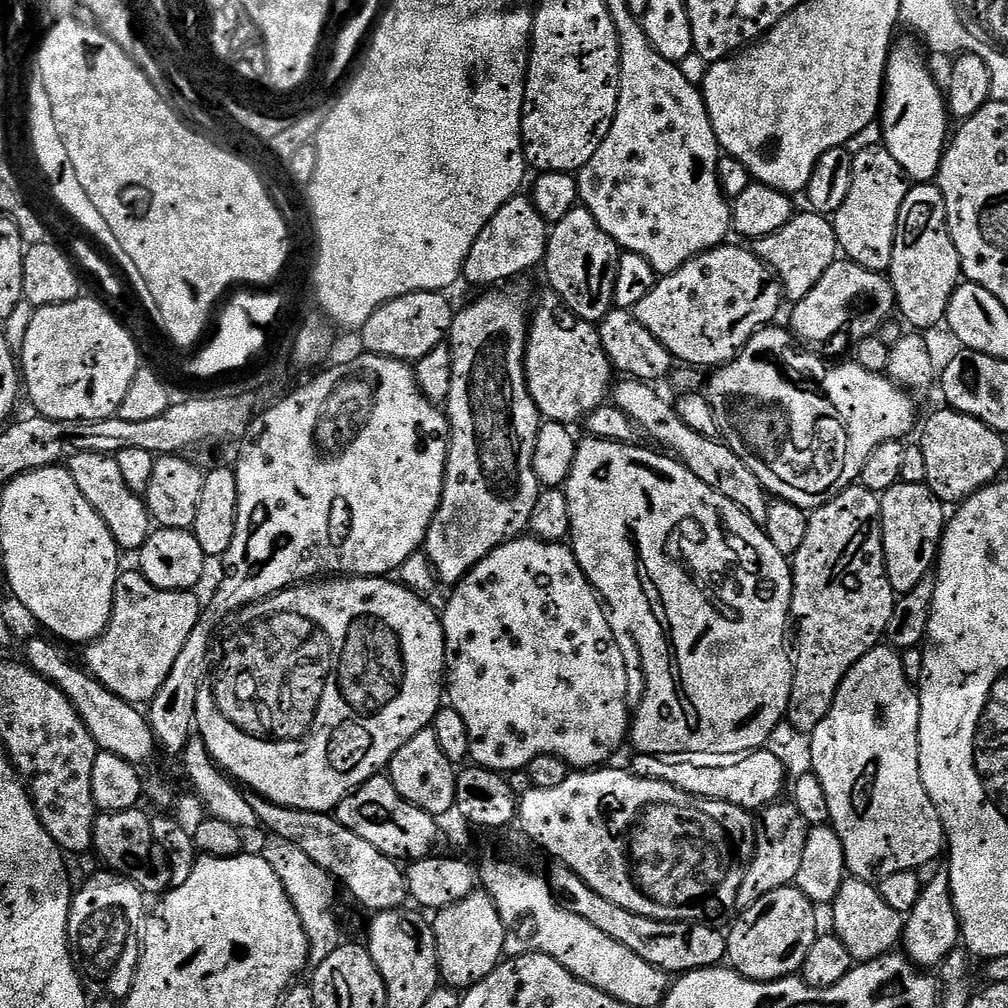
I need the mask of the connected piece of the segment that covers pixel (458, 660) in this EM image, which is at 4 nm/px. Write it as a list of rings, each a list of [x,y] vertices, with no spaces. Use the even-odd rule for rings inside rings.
[[[524,534],[514,540],[499,544],[493,552],[486,554],[464,579],[451,589],[452,597],[442,608],[444,622],[444,659],[446,661],[446,700],[451,708],[462,714],[466,730],[470,734],[468,751],[473,765],[489,768],[491,772],[507,774],[527,769],[528,764],[539,756],[557,756],[568,763],[572,770],[595,770],[607,765],[608,760],[619,750],[630,736],[630,704],[628,708],[628,664],[624,652],[612,633],[613,621],[605,605],[592,589],[582,566],[578,566],[576,555],[567,543],[548,543]]]

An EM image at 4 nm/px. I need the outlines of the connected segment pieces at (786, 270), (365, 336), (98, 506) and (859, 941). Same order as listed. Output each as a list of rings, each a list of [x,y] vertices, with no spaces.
[[[811,210],[797,211],[782,230],[769,236],[763,236],[755,241],[756,257],[766,265],[768,271],[778,281],[783,295],[789,296],[789,301],[795,302],[806,298],[814,286],[818,286],[818,278],[826,274],[826,270],[838,259],[836,229],[833,221],[826,216],[820,216]]]
[[[415,292],[402,294],[374,310],[366,318],[366,326],[358,330],[358,336],[364,343],[364,352],[373,352],[375,356],[385,356],[395,360],[415,362],[426,358],[430,350],[449,339],[452,331],[454,307],[444,292]]]
[[[74,454],[66,461],[68,472],[74,478],[78,490],[82,490],[82,498],[94,506],[94,510],[106,522],[116,547],[121,550],[138,550],[148,540],[149,532],[153,531],[154,521],[148,515],[148,505],[141,493],[130,490],[126,486],[126,478],[122,478],[122,470],[118,470],[115,456],[106,454]]]
[[[848,878],[831,902],[834,910],[834,934],[850,950],[853,961],[863,962],[879,956],[887,956],[892,948],[901,943],[904,934],[905,917],[898,910],[886,906],[879,887],[875,883]]]

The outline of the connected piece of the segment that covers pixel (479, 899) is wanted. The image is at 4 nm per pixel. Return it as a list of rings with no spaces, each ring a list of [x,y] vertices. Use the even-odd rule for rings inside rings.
[[[474,891],[466,898],[439,909],[435,916],[431,926],[440,963],[440,979],[447,987],[455,990],[470,989],[502,963],[505,955],[504,927],[498,906],[487,891]]]

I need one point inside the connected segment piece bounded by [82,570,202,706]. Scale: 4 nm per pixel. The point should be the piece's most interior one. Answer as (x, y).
(148, 627)

